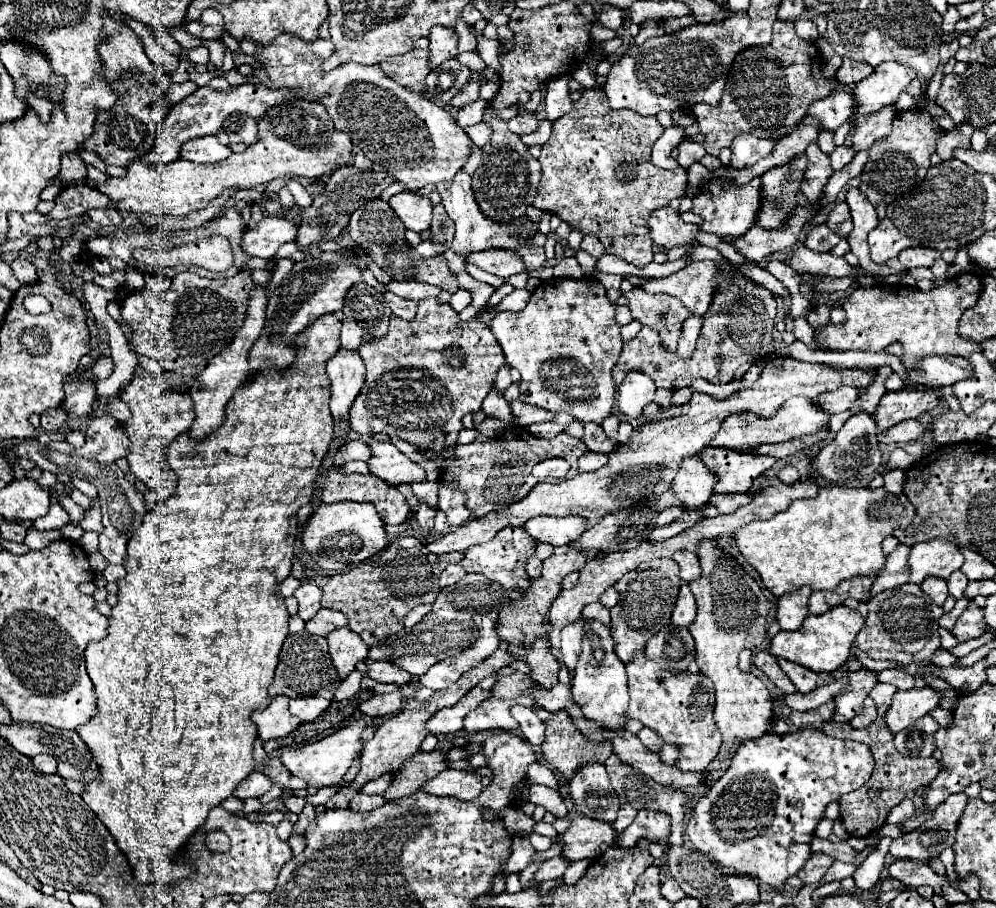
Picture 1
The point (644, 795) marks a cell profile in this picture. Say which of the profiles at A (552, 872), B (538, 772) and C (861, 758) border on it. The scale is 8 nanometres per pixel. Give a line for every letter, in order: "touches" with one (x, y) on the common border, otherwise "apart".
A: apart
B: apart
C: touches (685, 834)

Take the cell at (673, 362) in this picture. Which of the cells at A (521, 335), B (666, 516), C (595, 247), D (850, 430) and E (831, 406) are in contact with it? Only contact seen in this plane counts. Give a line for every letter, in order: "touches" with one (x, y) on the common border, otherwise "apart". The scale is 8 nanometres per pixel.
A: touches (614, 366)
B: apart
C: apart
D: apart
E: apart

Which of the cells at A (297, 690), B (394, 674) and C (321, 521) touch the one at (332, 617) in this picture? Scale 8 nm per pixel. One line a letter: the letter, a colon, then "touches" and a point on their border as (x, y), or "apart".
A: touches (314, 634)
B: apart
C: apart

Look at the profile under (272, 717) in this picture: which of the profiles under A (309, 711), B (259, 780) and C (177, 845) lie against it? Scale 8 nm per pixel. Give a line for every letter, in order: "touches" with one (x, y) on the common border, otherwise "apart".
A: touches (292, 713)
B: apart
C: touches (254, 721)

